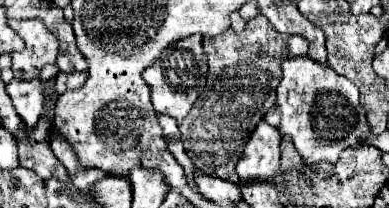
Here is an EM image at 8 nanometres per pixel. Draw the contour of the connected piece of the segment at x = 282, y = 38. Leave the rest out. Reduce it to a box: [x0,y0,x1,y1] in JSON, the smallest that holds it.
[180,19,308,183]

